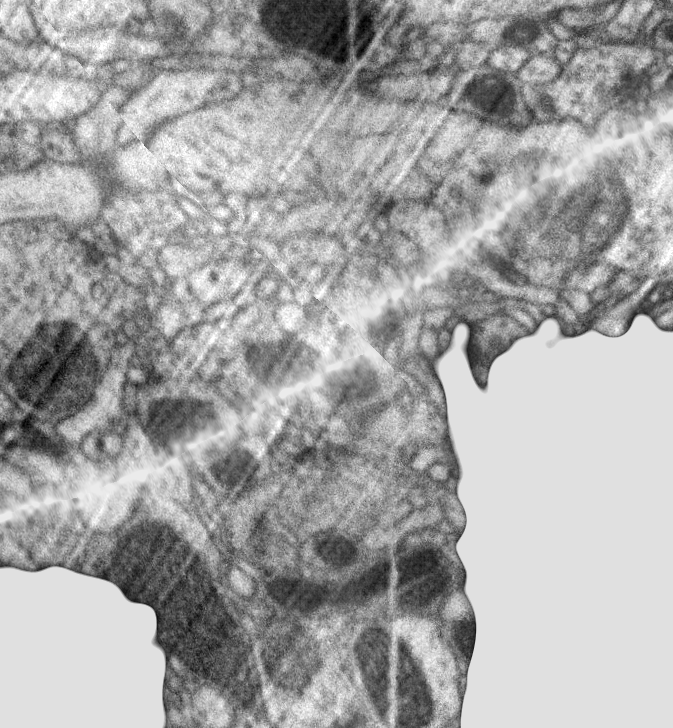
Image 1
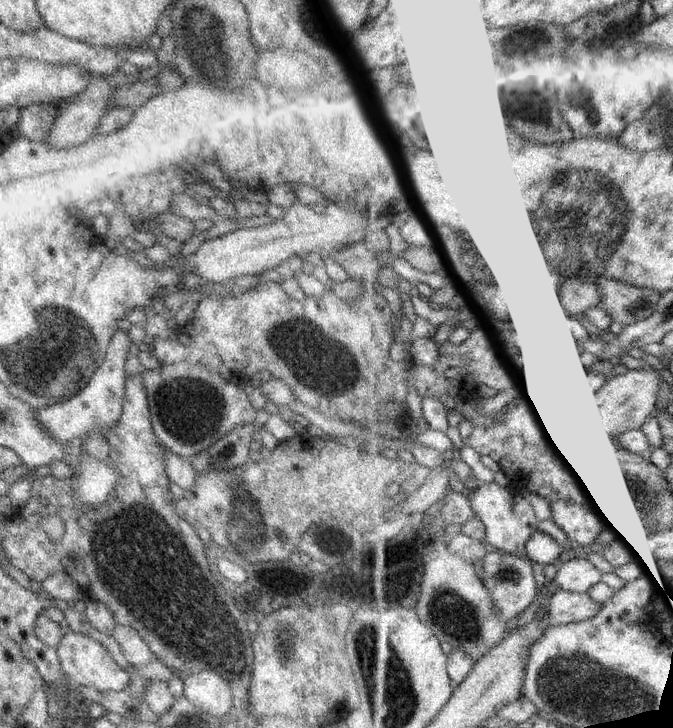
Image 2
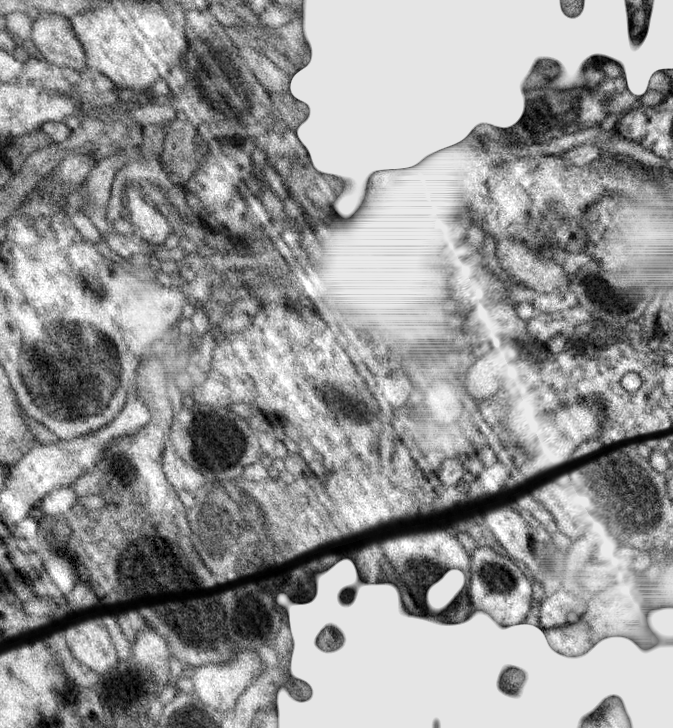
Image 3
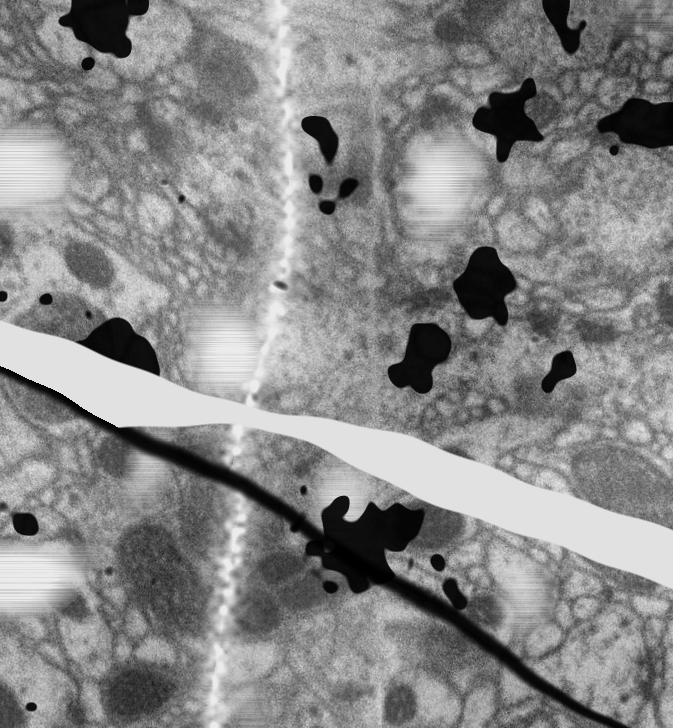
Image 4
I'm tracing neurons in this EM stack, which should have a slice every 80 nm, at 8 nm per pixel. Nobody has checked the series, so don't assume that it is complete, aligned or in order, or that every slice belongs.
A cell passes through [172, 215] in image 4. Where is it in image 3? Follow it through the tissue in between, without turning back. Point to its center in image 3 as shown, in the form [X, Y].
[150, 225]

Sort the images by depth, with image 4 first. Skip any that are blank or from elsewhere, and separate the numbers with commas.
4, 3, 2, 1

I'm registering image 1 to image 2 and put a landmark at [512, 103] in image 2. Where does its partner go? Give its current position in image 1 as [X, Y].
[470, 100]

